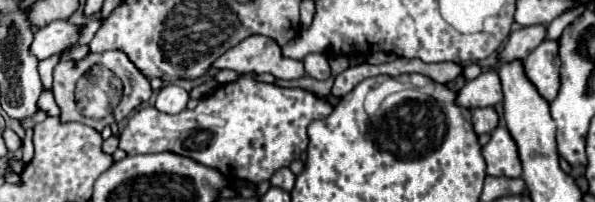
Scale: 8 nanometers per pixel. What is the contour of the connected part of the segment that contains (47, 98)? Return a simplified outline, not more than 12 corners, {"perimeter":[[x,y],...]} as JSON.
{"perimeter":[[43,91],[39,97],[39,109],[53,117],[61,115],[53,99],[52,91]]}

